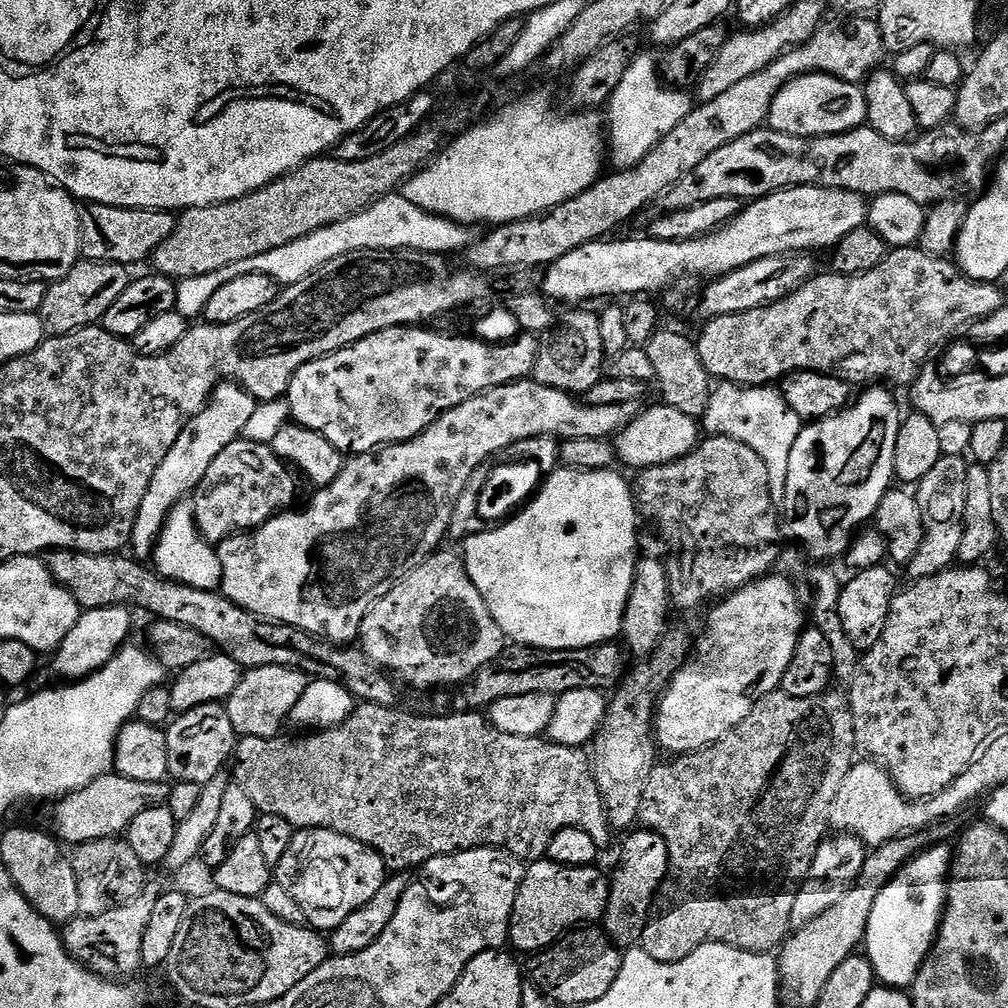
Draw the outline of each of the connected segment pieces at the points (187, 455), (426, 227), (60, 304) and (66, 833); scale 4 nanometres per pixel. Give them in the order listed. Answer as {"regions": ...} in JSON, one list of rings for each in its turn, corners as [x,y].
{"regions":[[[[235,382],[216,385],[204,409],[185,426],[182,434],[178,434],[178,442],[174,442],[166,458],[162,458],[158,470],[154,470],[154,478],[142,498],[142,506],[138,506],[138,514],[132,527],[130,548],[133,553],[144,552],[147,548],[149,551],[155,545],[172,509],[189,494],[195,493],[206,470],[210,470],[210,462],[214,462],[214,458],[218,458],[218,454],[222,454],[222,450],[230,446],[230,442],[243,437],[246,422],[250,421],[257,405],[257,400]]],[[[403,194],[384,196],[381,200],[373,202],[370,207],[363,208],[358,214],[347,216],[342,222],[334,222],[330,226],[314,230],[306,234],[306,238],[286,242],[286,246],[278,246],[278,250],[266,250],[266,254],[254,254],[254,258],[242,258],[241,261],[230,262],[230,265],[214,270],[210,274],[195,275],[194,278],[179,281],[176,286],[175,311],[189,320],[197,319],[219,287],[245,277],[246,274],[266,274],[274,278],[280,286],[297,284],[302,282],[302,278],[310,278],[314,270],[334,262],[334,258],[342,258],[342,254],[351,252],[386,250],[433,254],[463,253],[474,239],[473,233],[468,232],[471,231],[465,225],[455,224],[447,216],[424,212],[418,206],[414,206],[414,202],[410,202]]],[[[98,260],[78,262],[61,280],[48,284],[48,293],[38,313],[48,336],[65,336],[80,328],[99,325],[106,310],[122,295],[130,282],[129,269],[123,264],[110,264]]],[[[112,770],[94,778],[82,790],[62,796],[55,801],[52,812],[52,824],[55,835],[65,845],[89,844],[95,840],[110,840],[127,833],[128,827],[138,814],[160,805],[167,805],[172,784],[168,782],[140,782],[120,775]]]]}

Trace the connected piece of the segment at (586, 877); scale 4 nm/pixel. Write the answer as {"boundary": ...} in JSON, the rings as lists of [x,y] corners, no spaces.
{"boundary":[[[547,858],[531,861],[524,869],[524,877],[514,898],[514,910],[508,923],[511,947],[517,953],[535,954],[543,948],[549,948],[569,930],[599,921],[608,905],[610,880],[598,869],[596,866],[571,868]]]}

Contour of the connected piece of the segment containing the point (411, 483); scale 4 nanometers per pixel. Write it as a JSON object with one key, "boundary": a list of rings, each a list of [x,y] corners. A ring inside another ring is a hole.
{"boundary":[[[534,378],[515,380],[512,384],[503,384],[497,388],[479,392],[474,398],[454,406],[454,410],[443,412],[425,432],[418,434],[413,440],[407,440],[401,444],[390,444],[377,451],[366,452],[363,456],[352,456],[345,459],[344,469],[340,471],[338,478],[334,478],[334,482],[323,485],[317,491],[320,493],[309,502],[308,508],[302,509],[301,512],[296,512],[297,510],[281,512],[279,516],[271,516],[261,528],[257,528],[253,532],[241,532],[235,536],[228,537],[227,540],[219,541],[218,555],[222,566],[220,588],[223,596],[229,599],[230,602],[252,613],[253,617],[259,618],[261,621],[283,625],[285,628],[297,628],[298,631],[304,631],[312,637],[319,638],[321,641],[331,645],[348,646],[346,644],[350,643],[351,640],[353,643],[359,637],[360,626],[364,623],[364,619],[368,616],[373,604],[381,600],[396,581],[402,579],[410,570],[414,570],[422,561],[427,560],[433,552],[443,545],[440,543],[446,540],[449,535],[451,515],[454,514],[455,504],[458,502],[459,496],[462,494],[464,487],[467,486],[467,483],[470,482],[475,468],[488,456],[494,455],[496,451],[500,451],[512,443],[522,442],[523,439],[549,437],[563,438],[564,440],[573,440],[574,438],[602,438],[607,440],[620,433],[635,418],[637,411],[638,408],[635,403],[590,405],[581,402],[570,392],[563,392],[561,389],[539,384]]]}

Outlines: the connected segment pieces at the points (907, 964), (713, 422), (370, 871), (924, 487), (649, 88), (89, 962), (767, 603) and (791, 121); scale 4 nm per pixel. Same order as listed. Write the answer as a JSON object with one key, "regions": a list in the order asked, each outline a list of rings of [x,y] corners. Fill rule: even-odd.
{"regions":[[[[944,844],[937,848],[925,847],[889,880],[882,894],[878,894],[878,902],[874,902],[874,910],[870,910],[863,947],[881,985],[911,989],[922,962],[936,943],[936,931],[940,928],[940,917],[944,914],[946,885],[953,855],[953,849]]],[[[717,383],[713,387],[711,400],[700,422],[707,435],[732,437],[750,446],[766,463],[772,502],[784,502],[790,451],[793,450],[804,422],[794,410],[790,410],[789,404],[777,389],[761,385]]],[[[310,828],[295,833],[296,837],[288,844],[288,852],[292,855],[292,872],[296,877],[290,881],[292,897],[299,908],[299,915],[313,929],[331,930],[337,928],[354,910],[366,906],[378,890],[382,890],[386,879],[384,860],[368,844],[358,842],[346,834],[338,834],[332,828]]],[[[941,456],[931,467],[930,472],[915,485],[914,495],[921,522],[924,523],[924,540],[917,548],[912,559],[906,564],[909,577],[919,578],[945,572],[957,563],[958,546],[962,544],[964,529],[964,506],[966,482],[970,464],[964,456]]],[[[633,55],[626,74],[622,74],[622,82],[618,82],[618,90],[614,90],[611,100],[606,105],[606,132],[610,137],[610,160],[616,163],[617,169],[632,168],[654,150],[660,139],[694,107],[694,100],[688,97],[687,91],[662,83],[657,57]]],[[[146,886],[133,900],[119,904],[117,908],[106,910],[97,916],[75,916],[62,928],[62,939],[64,949],[73,956],[79,964],[90,969],[91,972],[105,978],[132,978],[139,968],[142,968],[142,957],[144,954],[144,935],[146,926],[150,922],[150,914],[154,914],[154,902],[158,902],[161,889]]],[[[769,574],[715,605],[694,651],[668,683],[656,710],[656,743],[668,754],[700,752],[730,734],[766,694],[777,691],[794,658],[804,623],[800,592],[787,575]]],[[[808,72],[782,86],[768,111],[767,127],[795,136],[837,136],[865,127],[867,102],[861,85],[852,80],[839,80],[827,72]]]]}

